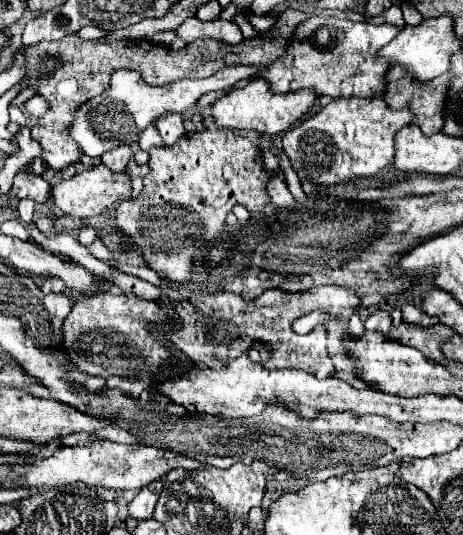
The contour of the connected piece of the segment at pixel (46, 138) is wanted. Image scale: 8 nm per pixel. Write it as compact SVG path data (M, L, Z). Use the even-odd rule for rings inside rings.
M68 35L62 41L54 43L40 43L28 47L28 85L34 85L40 95L44 95L50 103L50 109L44 117L38 119L38 125L32 129L32 137L42 145L42 157L46 165L54 171L64 169L84 155L80 145L70 137L70 127L74 123L74 111L86 103L88 99L108 91L110 75L116 69L130 69L140 71L144 83L152 87L174 83L176 79L200 79L208 77L208 67L220 67L220 55L208 55L208 47L200 45L202 41L187 44L184 49L174 51L170 47L160 47L150 41L116 41L116 43L98 43L80 39L80 53L74 47L72 39L76 35Z

